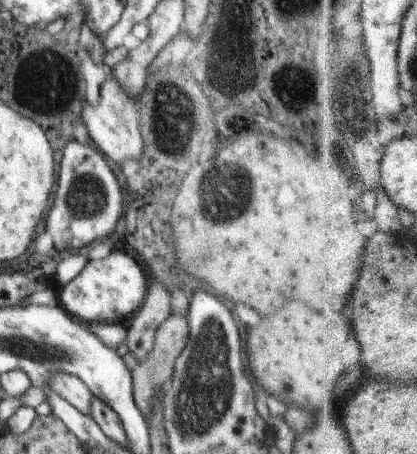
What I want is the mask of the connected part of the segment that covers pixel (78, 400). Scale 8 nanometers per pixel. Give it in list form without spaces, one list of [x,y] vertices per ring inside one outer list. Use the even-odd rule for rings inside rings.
[[[59,371],[58,374],[50,376],[46,385],[52,392],[56,392],[64,400],[68,400],[82,414],[90,416],[90,404],[92,404],[94,396],[83,380],[70,373]]]

